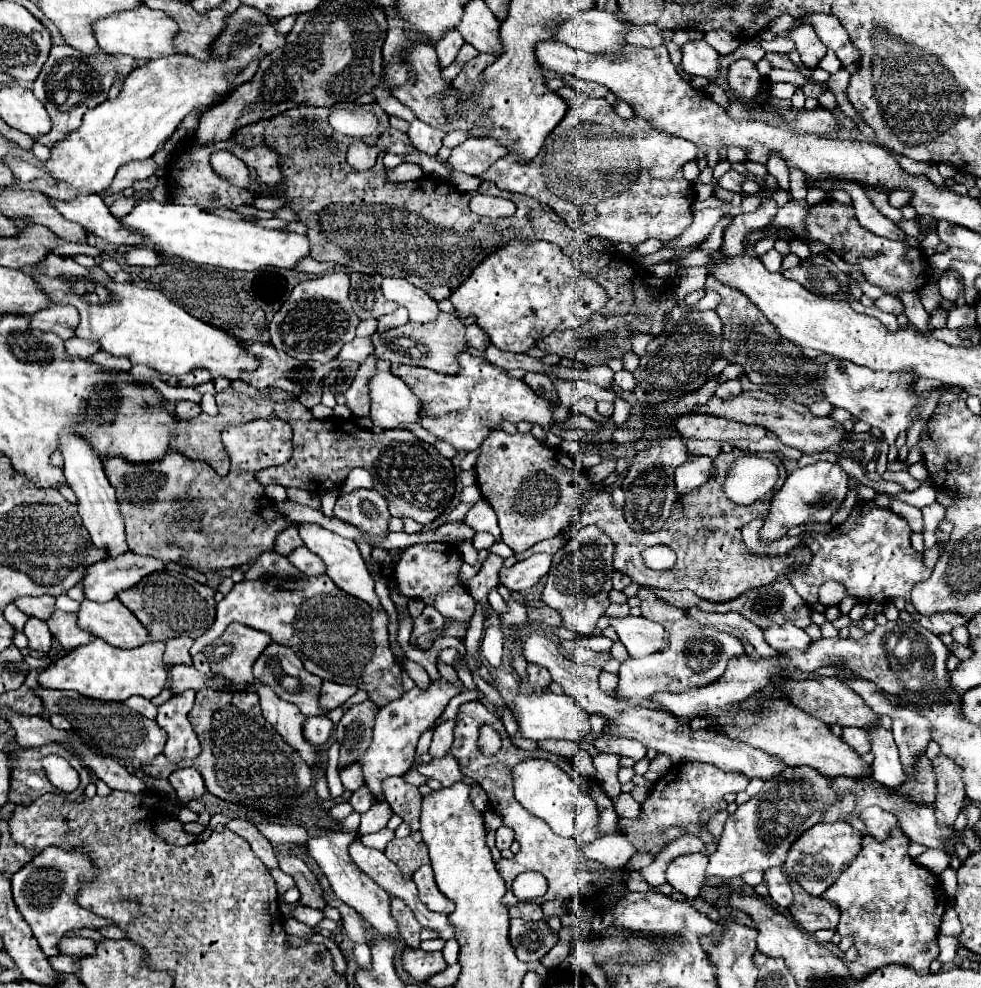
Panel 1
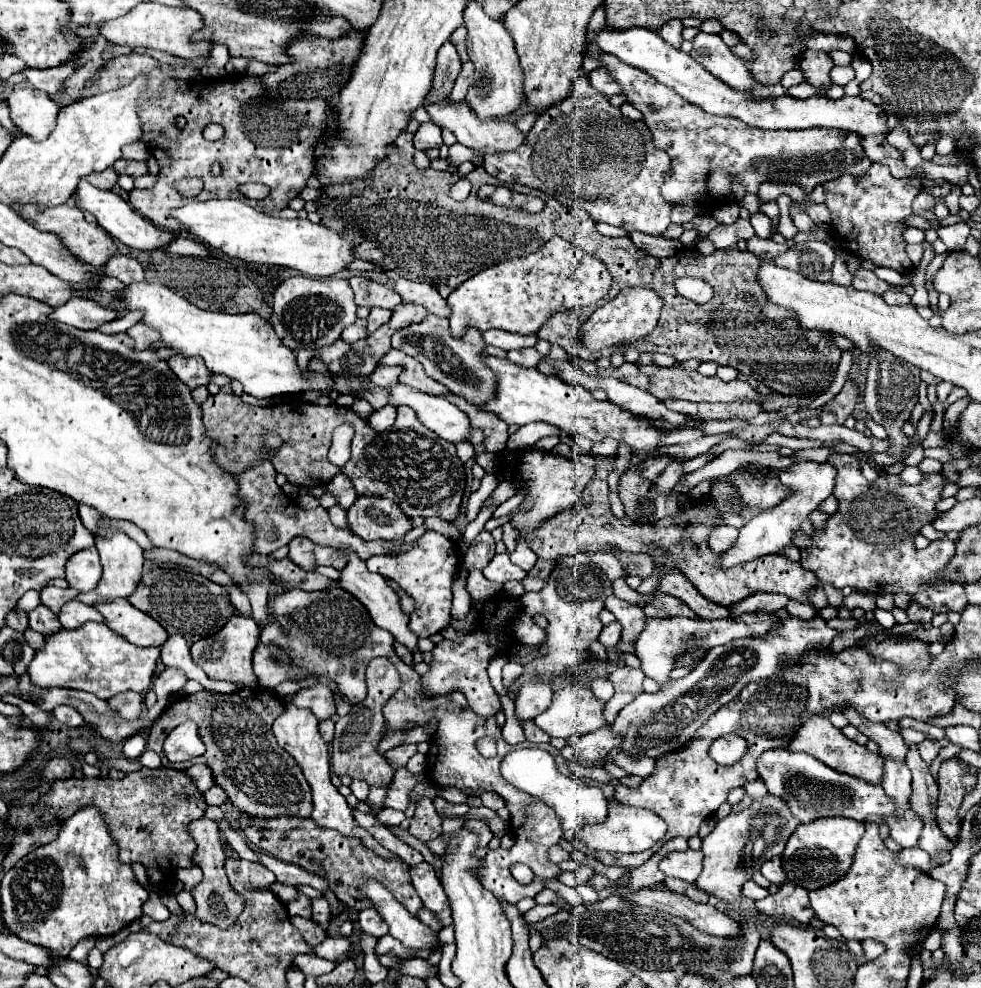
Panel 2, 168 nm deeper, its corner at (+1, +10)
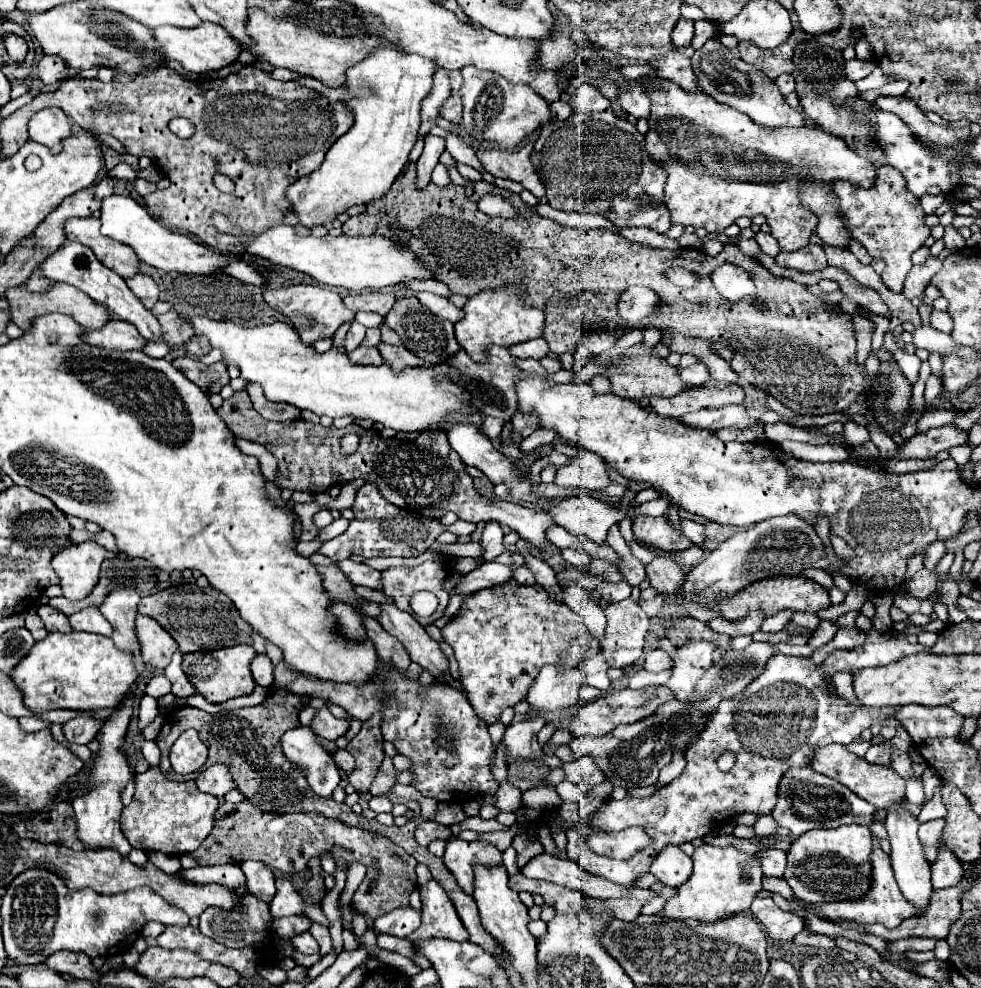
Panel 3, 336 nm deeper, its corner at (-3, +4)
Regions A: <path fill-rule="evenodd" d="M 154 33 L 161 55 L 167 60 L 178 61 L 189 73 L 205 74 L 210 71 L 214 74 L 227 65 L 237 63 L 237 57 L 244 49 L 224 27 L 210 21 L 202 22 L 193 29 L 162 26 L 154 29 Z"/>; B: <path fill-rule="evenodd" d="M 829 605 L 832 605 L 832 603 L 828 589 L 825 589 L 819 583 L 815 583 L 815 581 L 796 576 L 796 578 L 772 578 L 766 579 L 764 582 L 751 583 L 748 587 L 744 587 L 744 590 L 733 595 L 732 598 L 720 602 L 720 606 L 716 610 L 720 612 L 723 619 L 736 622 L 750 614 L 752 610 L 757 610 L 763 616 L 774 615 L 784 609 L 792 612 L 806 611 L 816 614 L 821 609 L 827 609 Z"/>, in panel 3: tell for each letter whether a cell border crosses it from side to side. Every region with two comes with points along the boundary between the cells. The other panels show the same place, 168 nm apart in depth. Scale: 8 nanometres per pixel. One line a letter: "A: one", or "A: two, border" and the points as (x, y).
A: one
B: one

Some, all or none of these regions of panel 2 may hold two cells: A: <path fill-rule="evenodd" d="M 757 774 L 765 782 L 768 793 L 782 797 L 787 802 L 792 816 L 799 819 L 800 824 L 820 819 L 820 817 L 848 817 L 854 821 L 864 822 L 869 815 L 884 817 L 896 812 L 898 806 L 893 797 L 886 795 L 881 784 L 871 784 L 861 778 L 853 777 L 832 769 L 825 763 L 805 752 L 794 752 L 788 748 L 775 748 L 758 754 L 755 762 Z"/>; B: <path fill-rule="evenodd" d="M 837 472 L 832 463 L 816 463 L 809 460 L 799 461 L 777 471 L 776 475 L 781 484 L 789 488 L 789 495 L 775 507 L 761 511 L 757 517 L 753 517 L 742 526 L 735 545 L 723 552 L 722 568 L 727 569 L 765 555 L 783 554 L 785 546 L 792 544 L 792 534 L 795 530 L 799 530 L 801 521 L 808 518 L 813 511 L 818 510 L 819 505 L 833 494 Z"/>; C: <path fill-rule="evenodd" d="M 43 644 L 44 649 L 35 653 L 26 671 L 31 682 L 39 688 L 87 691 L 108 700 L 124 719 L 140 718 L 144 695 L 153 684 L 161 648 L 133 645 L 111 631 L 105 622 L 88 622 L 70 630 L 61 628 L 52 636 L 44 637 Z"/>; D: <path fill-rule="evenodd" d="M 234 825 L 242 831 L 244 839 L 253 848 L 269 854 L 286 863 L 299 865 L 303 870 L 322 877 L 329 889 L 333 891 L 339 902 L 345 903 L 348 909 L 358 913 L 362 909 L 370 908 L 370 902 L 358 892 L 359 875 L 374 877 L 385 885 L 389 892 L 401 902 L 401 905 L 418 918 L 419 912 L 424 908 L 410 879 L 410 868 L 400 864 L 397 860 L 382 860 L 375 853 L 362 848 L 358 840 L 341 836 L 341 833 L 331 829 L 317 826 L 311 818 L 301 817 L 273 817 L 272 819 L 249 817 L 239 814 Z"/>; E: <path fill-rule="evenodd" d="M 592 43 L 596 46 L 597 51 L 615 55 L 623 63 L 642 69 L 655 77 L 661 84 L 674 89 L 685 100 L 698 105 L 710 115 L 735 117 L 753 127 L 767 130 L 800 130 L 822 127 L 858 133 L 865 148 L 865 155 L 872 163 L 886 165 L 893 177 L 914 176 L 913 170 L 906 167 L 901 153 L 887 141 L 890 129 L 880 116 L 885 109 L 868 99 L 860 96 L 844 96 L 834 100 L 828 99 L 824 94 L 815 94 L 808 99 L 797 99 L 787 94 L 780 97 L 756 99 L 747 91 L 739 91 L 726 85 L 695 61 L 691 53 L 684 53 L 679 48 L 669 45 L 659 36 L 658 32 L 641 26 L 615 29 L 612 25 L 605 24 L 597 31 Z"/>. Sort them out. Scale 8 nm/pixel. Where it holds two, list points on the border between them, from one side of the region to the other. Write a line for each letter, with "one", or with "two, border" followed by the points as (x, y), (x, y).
A: one
B: one
C: two, border (143, 696), (135, 690), (125, 690), (107, 699)
D: one
E: one

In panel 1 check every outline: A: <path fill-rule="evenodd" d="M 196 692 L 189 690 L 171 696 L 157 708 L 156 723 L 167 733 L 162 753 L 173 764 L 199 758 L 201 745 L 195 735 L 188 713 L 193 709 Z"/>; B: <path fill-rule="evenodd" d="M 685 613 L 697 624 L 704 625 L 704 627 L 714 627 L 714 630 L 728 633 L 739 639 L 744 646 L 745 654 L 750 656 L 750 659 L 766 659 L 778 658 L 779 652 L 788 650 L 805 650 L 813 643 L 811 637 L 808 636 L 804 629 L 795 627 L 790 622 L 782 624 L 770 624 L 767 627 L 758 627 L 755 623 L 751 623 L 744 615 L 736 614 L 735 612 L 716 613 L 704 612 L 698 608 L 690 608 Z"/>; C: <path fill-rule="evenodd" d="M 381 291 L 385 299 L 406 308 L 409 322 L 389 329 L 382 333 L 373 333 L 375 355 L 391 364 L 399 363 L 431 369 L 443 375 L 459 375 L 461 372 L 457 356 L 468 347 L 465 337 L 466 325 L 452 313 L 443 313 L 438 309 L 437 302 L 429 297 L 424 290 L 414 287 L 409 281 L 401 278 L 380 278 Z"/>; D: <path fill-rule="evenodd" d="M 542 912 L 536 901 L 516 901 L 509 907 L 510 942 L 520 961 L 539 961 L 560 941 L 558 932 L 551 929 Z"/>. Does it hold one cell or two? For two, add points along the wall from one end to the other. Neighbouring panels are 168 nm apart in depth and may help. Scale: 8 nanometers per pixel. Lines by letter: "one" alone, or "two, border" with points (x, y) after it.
A: one
B: two, border (762, 628), (763, 638), (778, 652)
C: two, border (440, 311), (434, 320), (427, 322), (409, 321)
D: two, border (511, 918), (519, 917), (530, 921), (543, 919)

